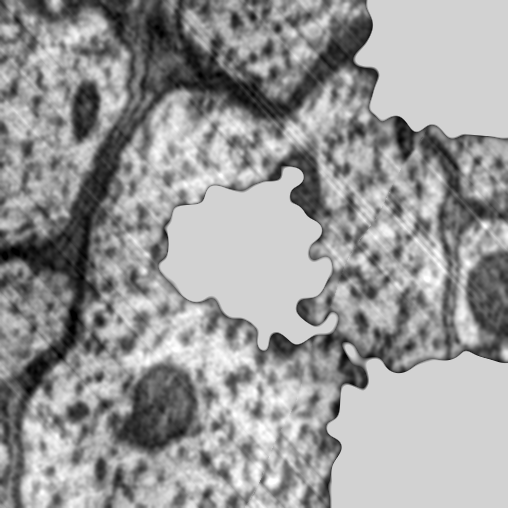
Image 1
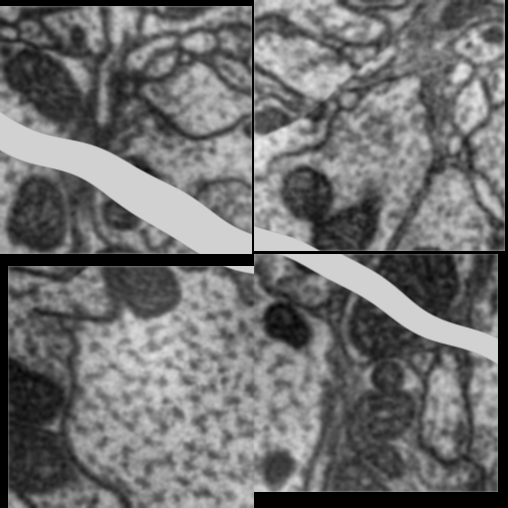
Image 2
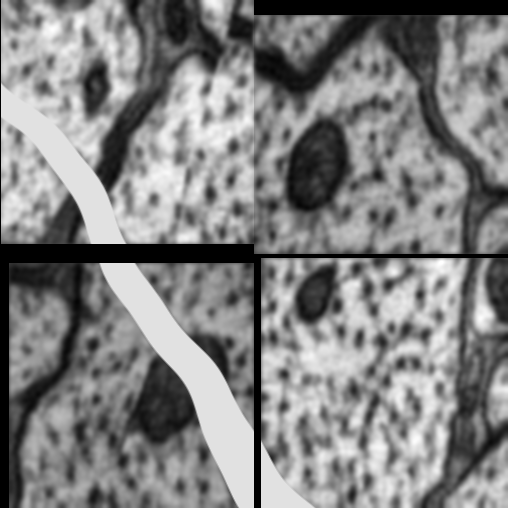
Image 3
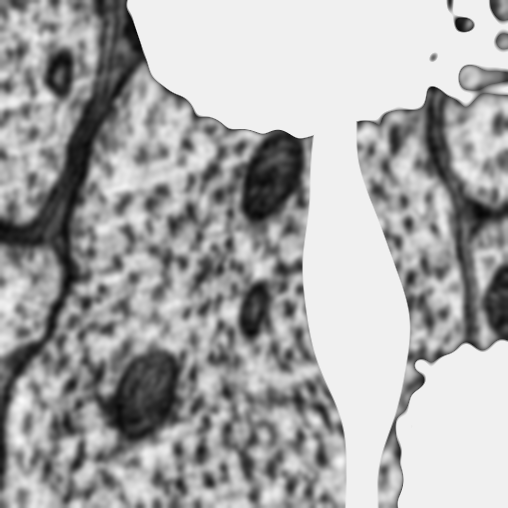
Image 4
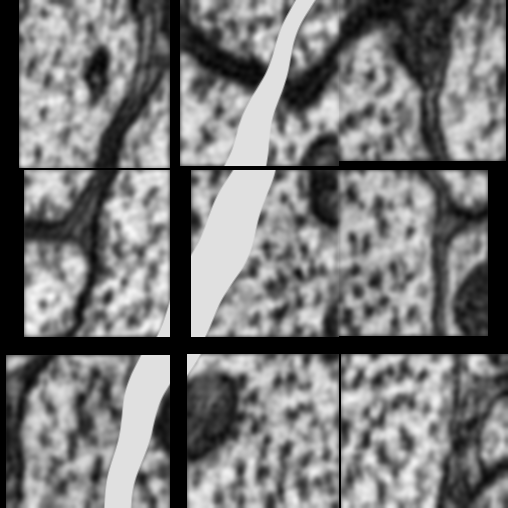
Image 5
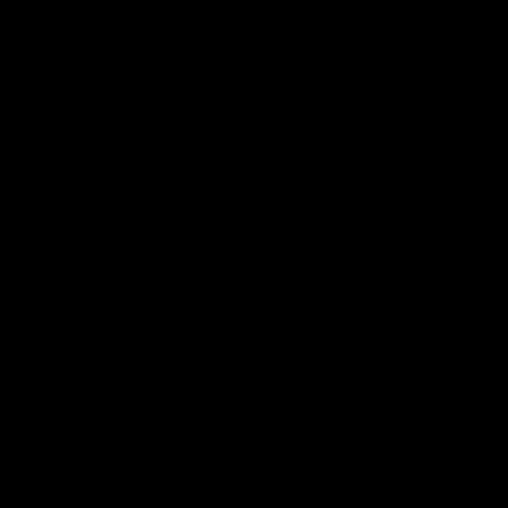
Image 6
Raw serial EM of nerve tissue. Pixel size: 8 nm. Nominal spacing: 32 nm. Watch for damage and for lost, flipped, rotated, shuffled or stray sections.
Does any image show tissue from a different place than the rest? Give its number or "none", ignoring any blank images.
2

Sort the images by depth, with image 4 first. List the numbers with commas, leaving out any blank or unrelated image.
4, 5, 3, 1

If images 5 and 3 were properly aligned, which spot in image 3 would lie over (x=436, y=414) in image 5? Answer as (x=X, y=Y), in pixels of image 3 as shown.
(x=442, y=374)

